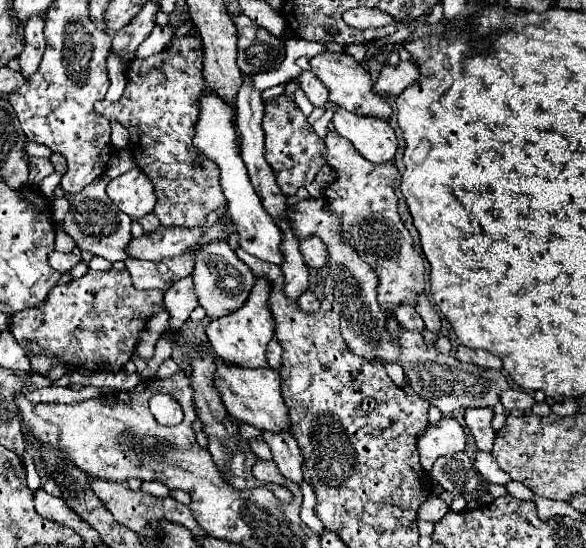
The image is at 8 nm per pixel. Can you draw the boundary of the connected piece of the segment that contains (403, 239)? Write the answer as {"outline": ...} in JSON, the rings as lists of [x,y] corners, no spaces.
{"outline":[[[327,132],[325,146],[327,162],[337,170],[337,180],[327,186],[325,198],[329,206],[333,206],[333,212],[341,214],[345,234],[349,234],[355,250],[377,272],[379,304],[389,314],[389,332],[395,334],[399,322],[393,318],[393,306],[401,302],[415,304],[417,292],[425,288],[423,260],[413,248],[413,238],[397,214],[397,196],[393,192],[397,166],[373,166],[371,162],[365,162],[365,158],[353,150],[351,142],[341,138],[337,132]]]}

